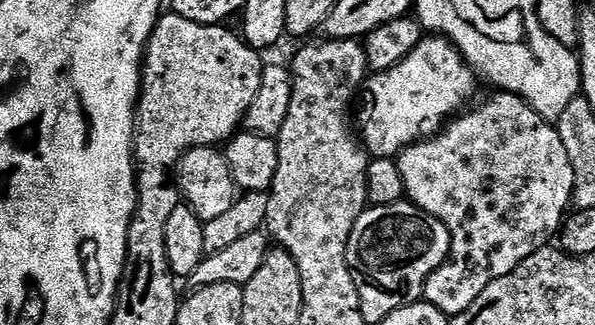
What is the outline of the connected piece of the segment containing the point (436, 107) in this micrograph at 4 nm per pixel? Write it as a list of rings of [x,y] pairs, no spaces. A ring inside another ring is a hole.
[[[440,35],[422,36],[421,42],[398,65],[389,70],[374,72],[366,80],[363,97],[369,100],[369,110],[365,113],[365,122],[359,125],[360,140],[373,157],[396,158],[409,145],[435,136],[451,119],[456,118],[476,95],[477,81],[479,82],[478,74],[465,62],[465,57],[453,46],[453,42]]]

